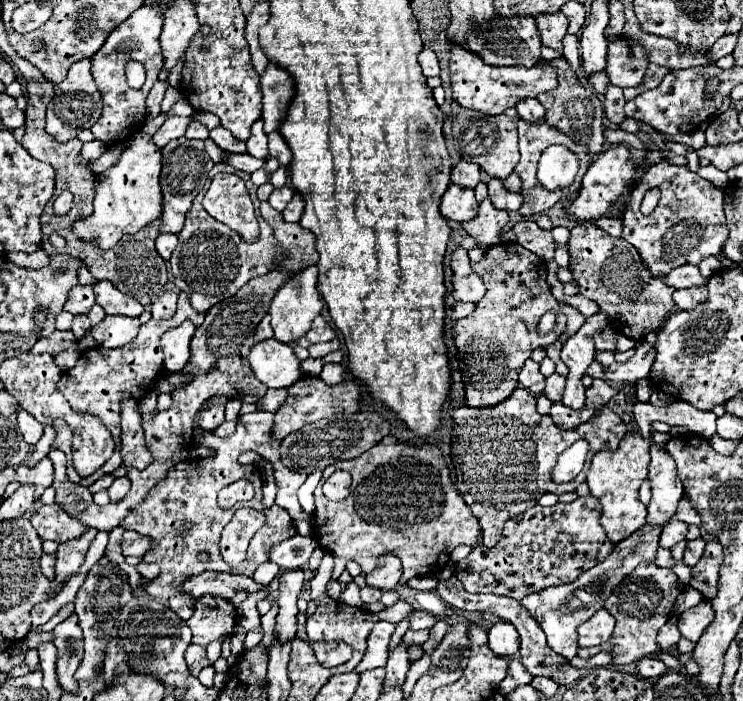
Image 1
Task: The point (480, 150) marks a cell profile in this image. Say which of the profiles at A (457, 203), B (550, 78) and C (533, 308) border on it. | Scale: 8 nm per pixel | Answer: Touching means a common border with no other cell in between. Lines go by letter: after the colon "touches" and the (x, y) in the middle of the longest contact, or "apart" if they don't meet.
A: apart
B: touches (482, 112)
C: apart

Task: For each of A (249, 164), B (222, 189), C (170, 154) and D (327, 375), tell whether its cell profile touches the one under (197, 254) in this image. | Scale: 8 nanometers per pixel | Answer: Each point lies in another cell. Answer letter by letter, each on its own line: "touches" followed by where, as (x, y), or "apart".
A: touches (236, 168)
B: touches (246, 191)
C: touches (194, 198)
D: apart

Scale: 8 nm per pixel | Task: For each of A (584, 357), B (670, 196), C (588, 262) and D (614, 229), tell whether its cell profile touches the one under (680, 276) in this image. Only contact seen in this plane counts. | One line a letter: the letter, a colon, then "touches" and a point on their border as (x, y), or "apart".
A: apart
B: touches (679, 266)
C: touches (668, 284)
D: apart

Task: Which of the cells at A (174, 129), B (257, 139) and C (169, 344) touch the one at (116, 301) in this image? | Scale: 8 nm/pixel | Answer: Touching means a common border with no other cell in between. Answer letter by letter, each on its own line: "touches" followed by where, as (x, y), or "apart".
A: apart
B: apart
C: apart

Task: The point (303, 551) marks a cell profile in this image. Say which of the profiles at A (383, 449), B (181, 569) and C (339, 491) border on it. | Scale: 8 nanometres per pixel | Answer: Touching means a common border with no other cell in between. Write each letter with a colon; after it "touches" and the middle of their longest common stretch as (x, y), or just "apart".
A: touches (316, 540)
B: touches (286, 540)
C: apart

